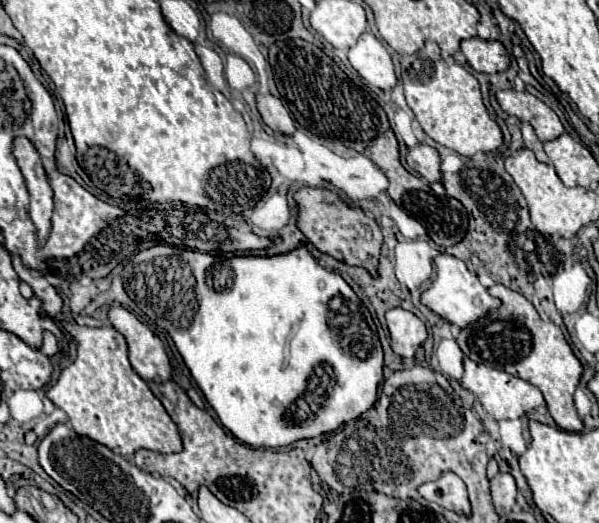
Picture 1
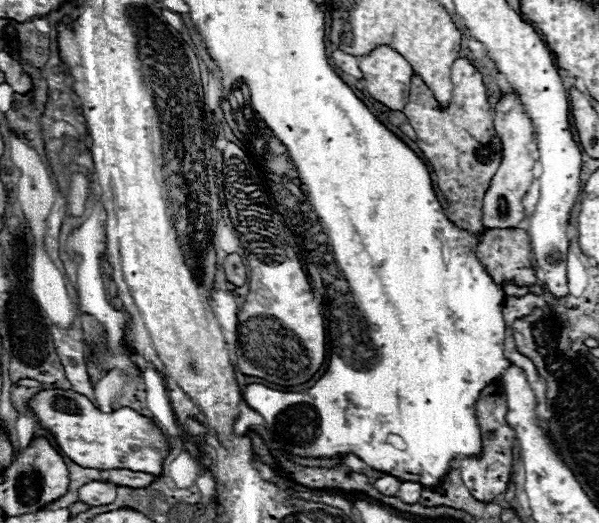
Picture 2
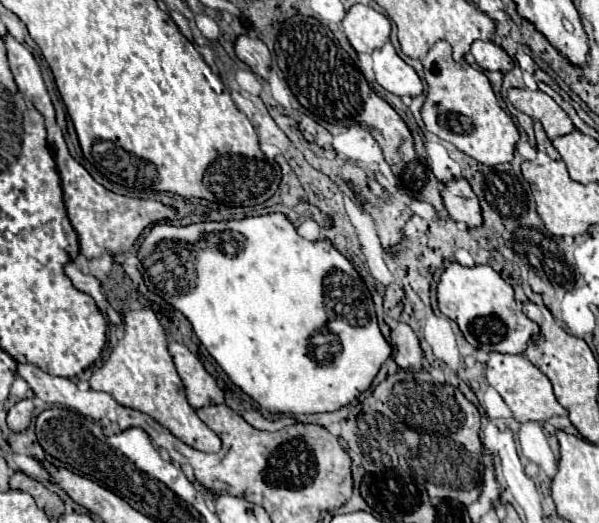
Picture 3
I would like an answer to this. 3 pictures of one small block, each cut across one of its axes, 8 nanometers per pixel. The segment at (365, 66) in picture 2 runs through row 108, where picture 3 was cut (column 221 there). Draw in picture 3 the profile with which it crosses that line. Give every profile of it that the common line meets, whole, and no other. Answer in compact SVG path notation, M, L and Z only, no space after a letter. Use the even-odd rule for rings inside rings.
M168 342L170 356L174 360L176 372L184 384L184 392L188 398L188 404L192 408L202 408L210 404L222 404L222 390L218 388L216 380L206 372L202 362L182 344Z

